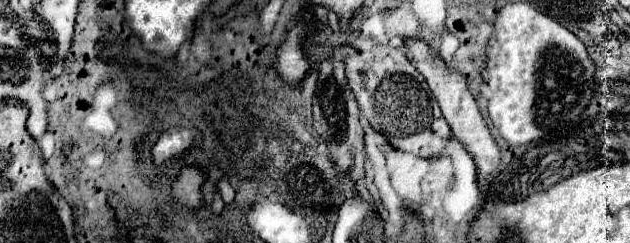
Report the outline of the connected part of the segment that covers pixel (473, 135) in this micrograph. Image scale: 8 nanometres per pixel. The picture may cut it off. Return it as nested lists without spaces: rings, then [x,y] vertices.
[[[403,39],[403,45],[409,51],[409,61],[415,65],[415,69],[419,69],[419,73],[423,73],[429,89],[433,91],[435,99],[439,101],[441,113],[447,119],[453,135],[463,143],[463,147],[467,149],[467,153],[473,157],[475,165],[477,165],[479,181],[489,179],[489,175],[501,163],[501,151],[499,151],[499,147],[497,147],[497,143],[495,143],[495,139],[493,139],[493,135],[491,135],[485,119],[481,117],[471,91],[467,89],[465,75],[457,73],[449,63],[441,63],[437,59],[437,55],[435,55],[435,49],[427,41],[423,41],[423,39]]]

